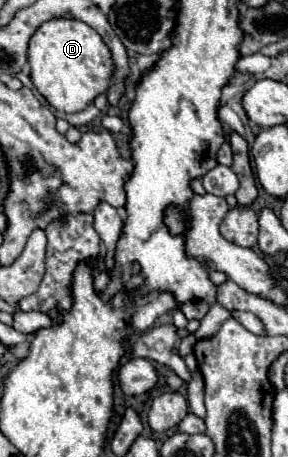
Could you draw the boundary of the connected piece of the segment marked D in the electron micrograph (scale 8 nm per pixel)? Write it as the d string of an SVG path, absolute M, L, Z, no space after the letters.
M73 18L43 22L29 40L27 60L33 86L59 112L81 112L111 84L113 62L109 48L91 26Z

